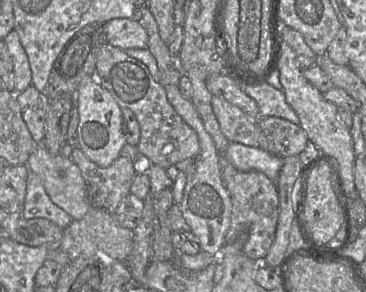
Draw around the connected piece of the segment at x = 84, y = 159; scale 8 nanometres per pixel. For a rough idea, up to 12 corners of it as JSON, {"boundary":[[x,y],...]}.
{"boundary":[[67,151],[80,168],[92,206],[114,215],[131,193],[133,160],[92,162]]}

